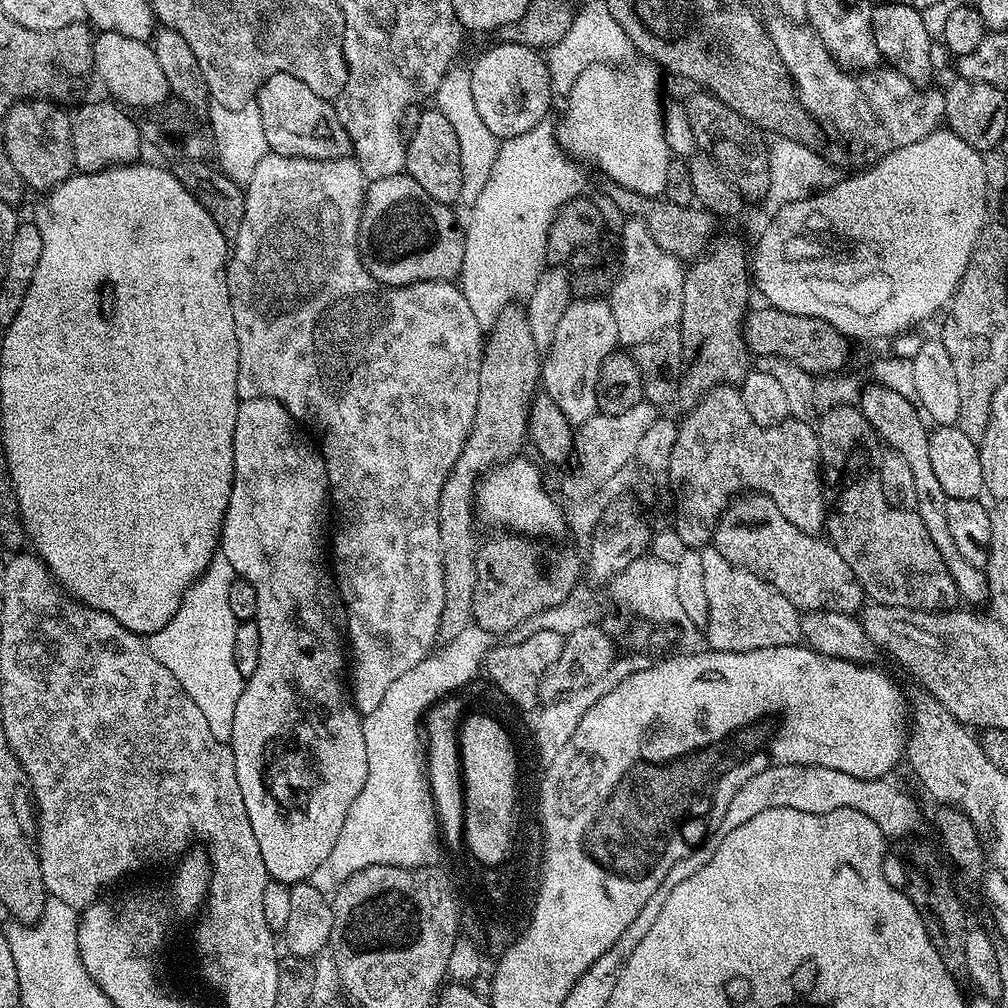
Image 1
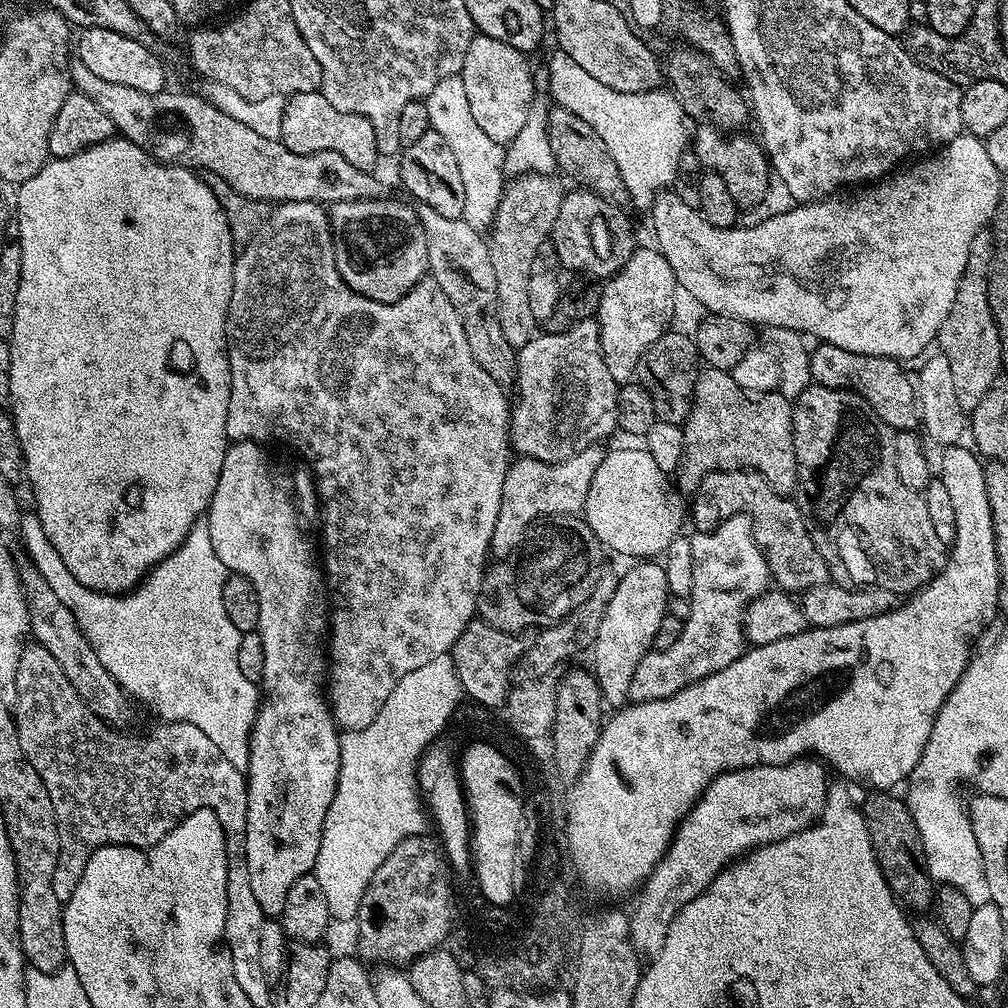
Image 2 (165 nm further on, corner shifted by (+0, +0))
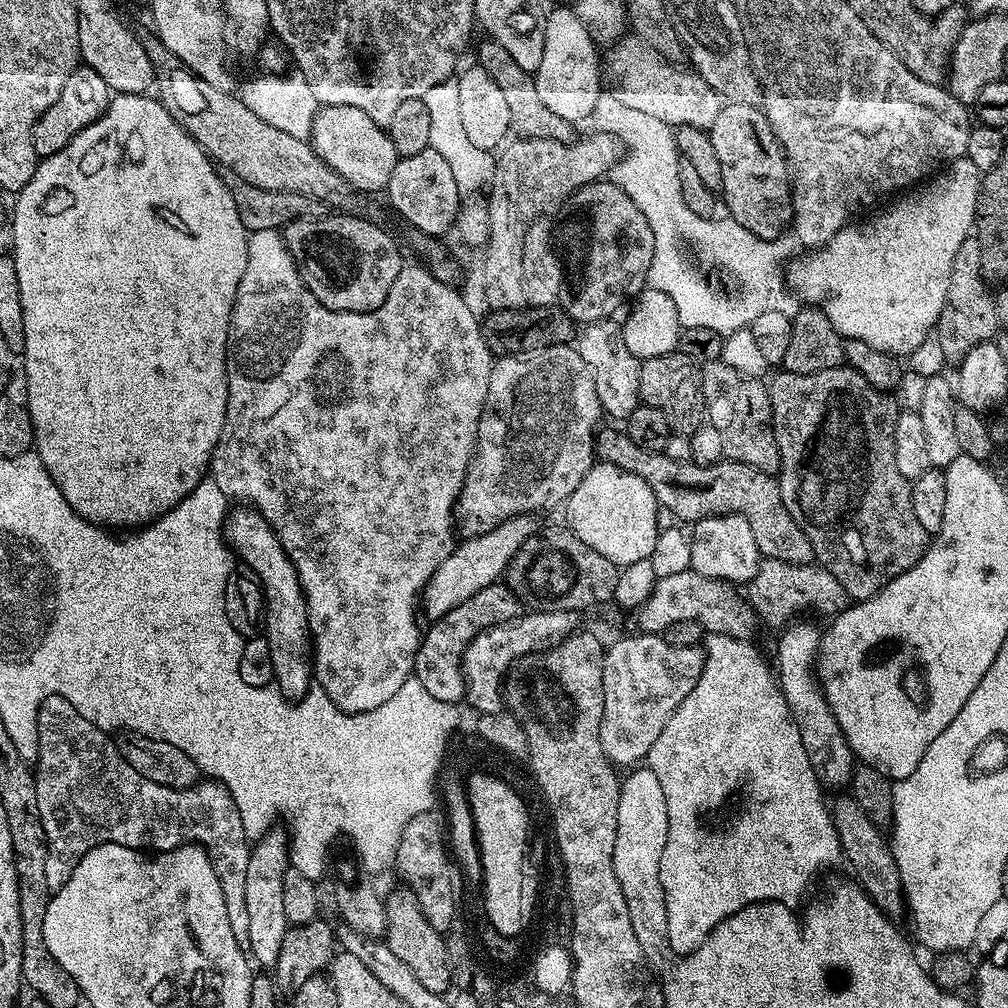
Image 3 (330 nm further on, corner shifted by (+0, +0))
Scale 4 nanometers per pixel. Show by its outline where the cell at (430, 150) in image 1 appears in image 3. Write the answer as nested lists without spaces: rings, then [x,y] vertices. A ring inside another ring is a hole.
[[[427,148],[422,154],[410,154],[397,159],[394,174],[386,189],[386,197],[393,208],[421,235],[444,238],[456,226],[456,215],[460,213],[462,195],[453,171],[438,150]]]

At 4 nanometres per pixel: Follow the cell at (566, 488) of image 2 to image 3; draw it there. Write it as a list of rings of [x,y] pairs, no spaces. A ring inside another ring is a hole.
[[[531,515],[515,516],[513,520],[503,520],[494,530],[481,536],[473,536],[457,547],[430,578],[422,593],[422,616],[425,621],[441,620],[454,606],[462,606],[466,598],[474,598],[478,590],[497,583],[507,573],[508,564],[516,556],[516,551],[537,531]]]

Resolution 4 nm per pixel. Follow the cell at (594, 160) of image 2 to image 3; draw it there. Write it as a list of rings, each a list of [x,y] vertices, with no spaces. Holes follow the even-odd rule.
[[[484,38],[480,44],[478,64],[490,74],[490,78],[494,78],[494,82],[498,82],[498,87],[506,98],[506,106],[510,109],[510,129],[513,133],[516,132],[517,137],[525,140],[557,140],[563,144],[572,143],[574,124],[558,117],[538,98],[533,73],[522,70],[522,66],[518,66],[518,62],[510,58],[510,50],[506,50],[506,46],[502,46],[497,40]]]

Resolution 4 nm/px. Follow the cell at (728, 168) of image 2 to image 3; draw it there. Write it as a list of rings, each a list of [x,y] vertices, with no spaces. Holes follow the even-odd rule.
[[[725,103],[718,118],[714,118],[714,126],[707,129],[707,134],[710,142],[714,142],[714,151],[717,152],[718,162],[722,166],[722,204],[723,207],[724,204],[728,207],[727,215],[746,226],[750,234],[763,240],[783,237],[780,235],[784,231],[787,233],[792,223],[792,173],[763,107],[754,104]]]

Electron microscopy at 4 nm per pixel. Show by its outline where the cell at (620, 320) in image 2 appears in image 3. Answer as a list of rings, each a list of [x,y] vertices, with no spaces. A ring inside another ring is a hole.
[[[615,319],[600,320],[589,324],[578,341],[582,362],[592,371],[592,381],[598,390],[598,402],[605,417],[613,416],[620,422],[627,421],[628,415],[641,404],[640,365],[642,360],[626,348],[621,325]]]

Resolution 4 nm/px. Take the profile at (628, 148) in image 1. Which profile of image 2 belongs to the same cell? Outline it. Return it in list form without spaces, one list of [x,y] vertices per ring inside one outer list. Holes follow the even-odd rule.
[[[961,134],[955,136],[943,148],[853,191],[856,192],[853,196],[833,194],[823,200],[814,200],[810,204],[797,203],[794,208],[787,210],[786,214],[769,218],[761,224],[719,228],[706,222],[699,208],[686,206],[686,202],[682,202],[682,198],[678,198],[674,190],[656,193],[656,201],[652,204],[650,215],[652,228],[656,231],[655,247],[670,262],[677,285],[683,291],[685,288],[702,307],[708,308],[704,310],[709,313],[742,318],[753,326],[789,328],[808,338],[817,336],[817,341],[842,346],[842,350],[850,350],[854,354],[890,356],[903,362],[906,358],[914,358],[914,354],[920,353],[926,345],[937,339],[942,322],[946,322],[946,314],[950,314],[950,306],[954,306],[954,294],[958,290],[962,270],[966,270],[966,258],[970,258],[970,242],[974,242],[974,234],[989,227],[994,210],[998,206],[1001,183],[1002,174],[994,166],[994,162],[990,162],[990,154],[986,154],[984,140],[978,136]]]

